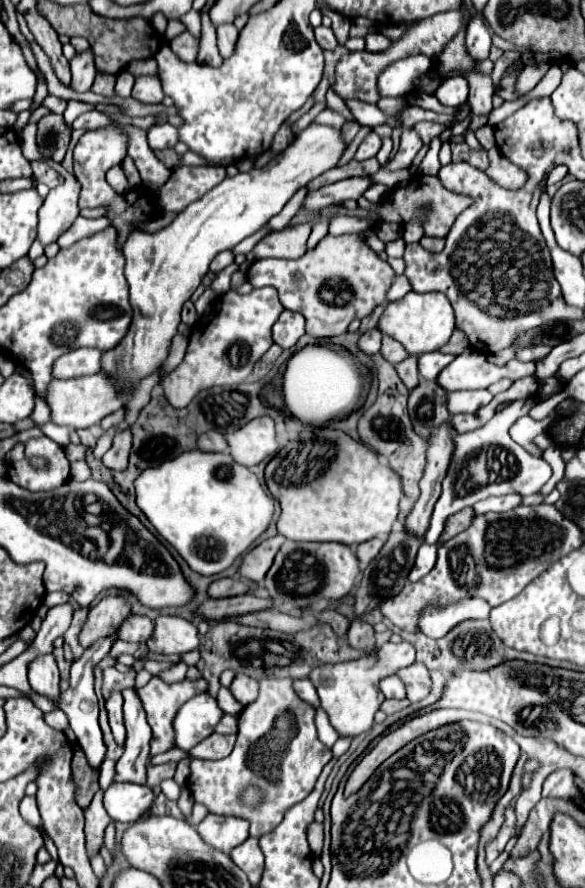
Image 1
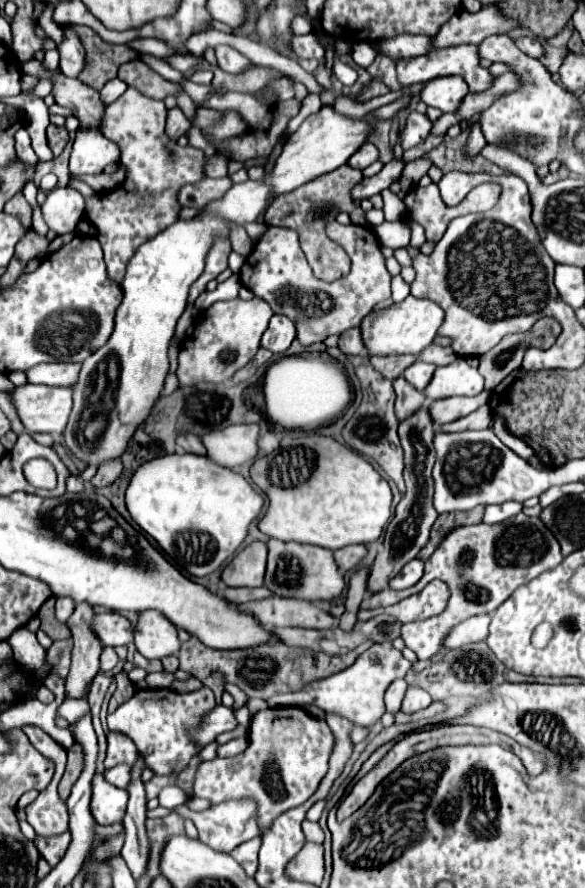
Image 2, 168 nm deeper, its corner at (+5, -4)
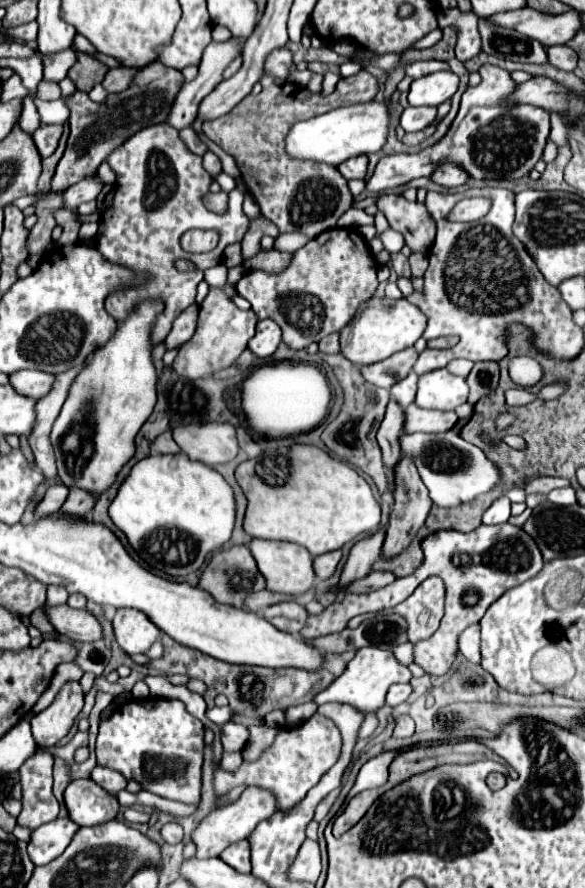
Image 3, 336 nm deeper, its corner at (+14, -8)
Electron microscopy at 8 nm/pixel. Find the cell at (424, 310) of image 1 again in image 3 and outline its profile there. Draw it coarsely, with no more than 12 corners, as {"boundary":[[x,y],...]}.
{"boundary":[[369,299],[341,353],[371,365],[413,347],[427,325],[407,299]]}

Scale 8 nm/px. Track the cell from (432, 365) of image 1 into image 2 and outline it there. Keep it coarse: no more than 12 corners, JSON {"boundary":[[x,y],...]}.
{"boundary":[[424,361],[412,363],[404,377],[424,393],[436,365]]}

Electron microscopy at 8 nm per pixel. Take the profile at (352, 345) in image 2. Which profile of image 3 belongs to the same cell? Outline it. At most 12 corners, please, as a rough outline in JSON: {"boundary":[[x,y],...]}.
{"boundary":[[339,333],[319,341],[319,353],[339,351]]}

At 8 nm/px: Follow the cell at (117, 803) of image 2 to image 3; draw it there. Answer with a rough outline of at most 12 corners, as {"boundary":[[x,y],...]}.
{"boundary":[[71,781],[63,797],[81,827],[107,823],[119,801],[93,783]]}

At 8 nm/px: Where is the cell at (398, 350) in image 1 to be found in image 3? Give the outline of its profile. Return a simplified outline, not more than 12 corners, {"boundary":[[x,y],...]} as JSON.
{"boundary":[[415,347],[361,367],[365,381],[391,389],[409,375]]}

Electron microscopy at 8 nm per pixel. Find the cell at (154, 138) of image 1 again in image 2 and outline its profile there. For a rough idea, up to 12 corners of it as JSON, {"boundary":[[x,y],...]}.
{"boundary":[[178,107],[168,111],[166,135],[176,141],[190,121]]}

